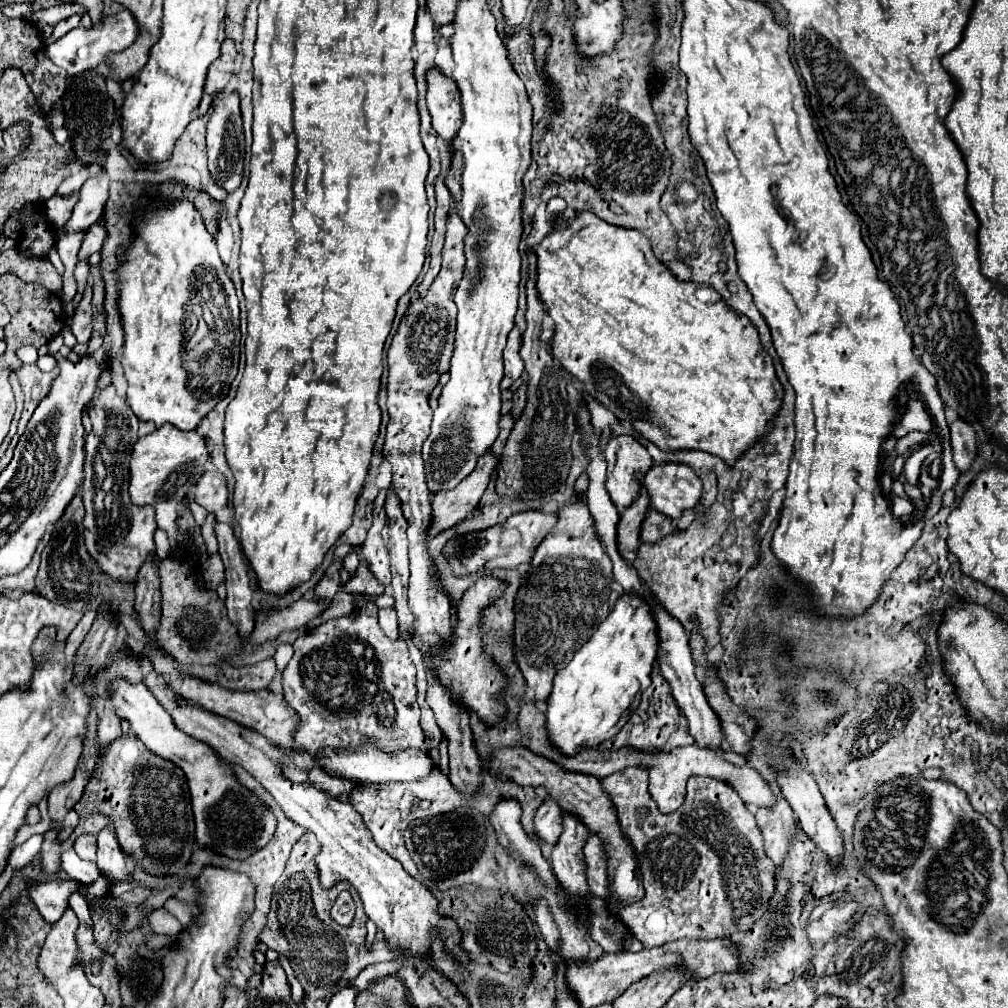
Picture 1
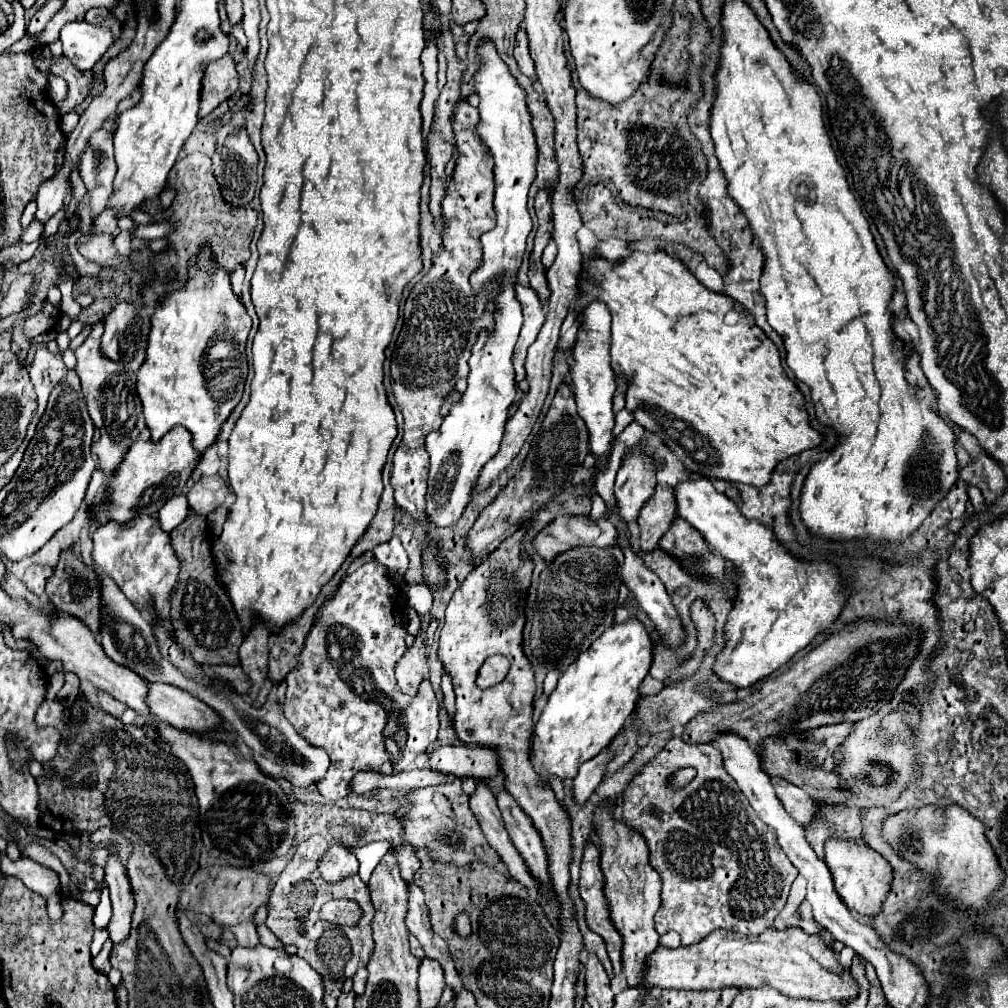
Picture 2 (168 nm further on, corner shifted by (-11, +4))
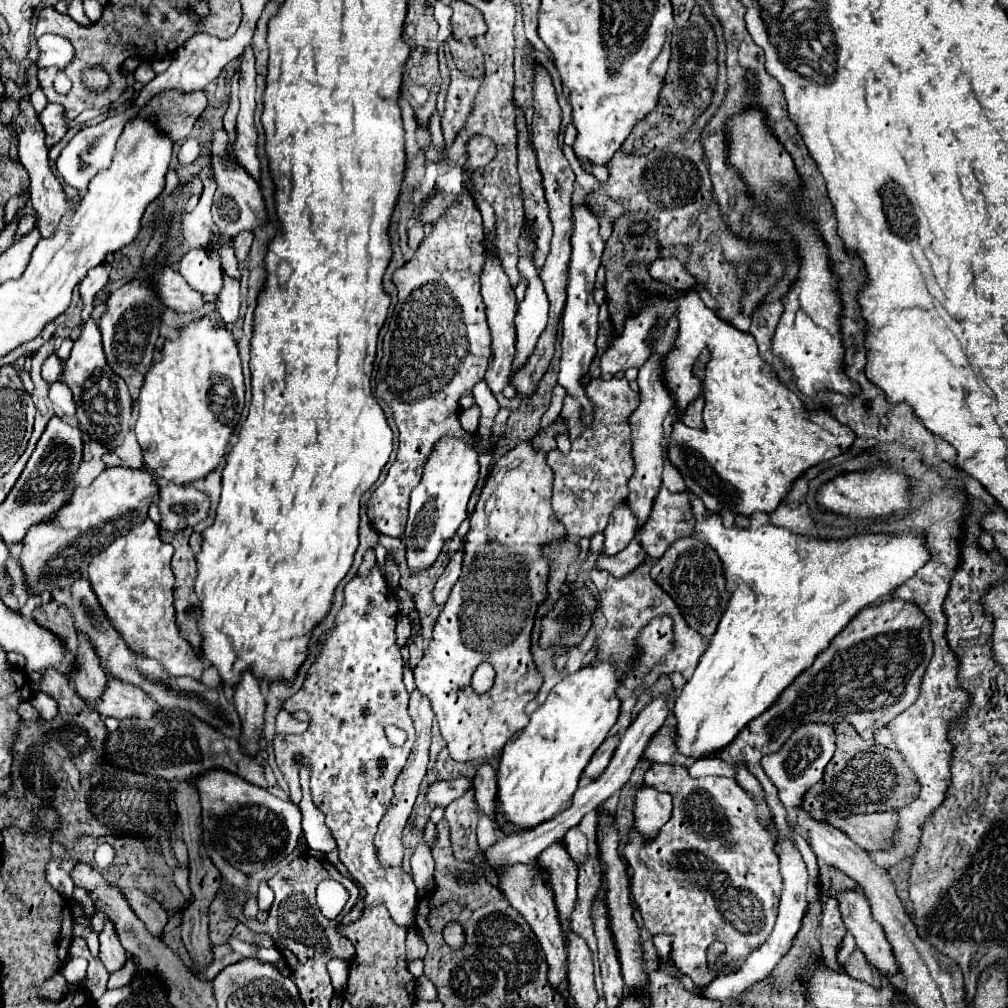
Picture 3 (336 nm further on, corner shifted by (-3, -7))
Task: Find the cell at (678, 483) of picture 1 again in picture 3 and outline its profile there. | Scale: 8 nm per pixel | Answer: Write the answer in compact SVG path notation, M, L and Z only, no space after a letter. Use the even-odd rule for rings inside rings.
M695 513L695 527L693 527L693 537L701 539L705 545L709 545L721 559L723 563L723 571L725 571L725 579L731 587L731 599L727 605L727 611L723 613L723 619L715 631L715 635L711 637L711 645L707 647L705 655L701 657L693 677L687 681L687 685L681 691L681 697L677 697L673 713L677 717L677 747L683 755L693 755L693 757L709 757L713 755L717 749L729 745L735 735L755 717L759 717L763 711L767 711L775 699L781 695L781 691L807 667L811 667L811 663L815 661L815 657L829 647L831 639L841 633L841 629L865 607L871 605L873 601L891 595L895 591L895 587L899 587L901 583L905 583L905 579L913 577L917 573L917 569L927 563L929 553L923 545L923 537L919 533L907 531L899 537L891 537L891 535L867 535L867 537L851 537L845 541L821 541L821 539L813 539L813 537L801 537L795 535L783 527L775 527L775 525L761 525L759 529L741 529L741 527L725 527L723 519L719 513Z

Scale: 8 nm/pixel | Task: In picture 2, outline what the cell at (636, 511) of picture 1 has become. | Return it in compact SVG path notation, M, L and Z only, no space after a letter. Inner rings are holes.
M657 484L653 498L649 500L649 504L645 504L637 520L641 528L639 546L643 552L651 552L657 548L661 536L669 530L669 526L677 516L675 510L677 510L677 504L675 504L673 486Z

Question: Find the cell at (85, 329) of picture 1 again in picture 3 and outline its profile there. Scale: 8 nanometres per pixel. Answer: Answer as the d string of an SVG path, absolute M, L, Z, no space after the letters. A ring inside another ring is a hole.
M51 355L45 363L43 363L43 367L41 367L41 373L43 373L43 379L47 381L47 383L53 383L53 381L57 381L59 377L61 377L61 369L63 369L63 365L61 365L61 359L59 359L59 355Z

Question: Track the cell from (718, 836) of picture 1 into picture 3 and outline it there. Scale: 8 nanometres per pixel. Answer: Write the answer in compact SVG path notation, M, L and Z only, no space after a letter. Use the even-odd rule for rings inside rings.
M653 763L645 773L643 787L653 787L661 793L673 797L673 815L661 827L659 835L645 839L635 825L629 827L629 839L623 849L627 865L633 869L631 891L633 899L639 905L643 923L651 937L659 933L671 933L673 963L693 979L695 985L705 987L713 977L732 968L737 972L743 965L745 957L755 951L773 931L779 895L783 879L779 873L779 861L775 845L769 833L757 823L757 813L753 799L729 777L691 777L687 767L669 767L667 763ZM711 943L725 943L723 965L709 969L705 963L705 953Z

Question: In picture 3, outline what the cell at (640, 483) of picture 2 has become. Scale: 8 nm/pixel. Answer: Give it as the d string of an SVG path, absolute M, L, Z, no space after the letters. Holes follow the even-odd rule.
M621 503L617 511L613 511L613 519L609 519L609 527L605 527L605 553L619 553L637 533L637 519L633 519L633 511L629 511L629 503Z

